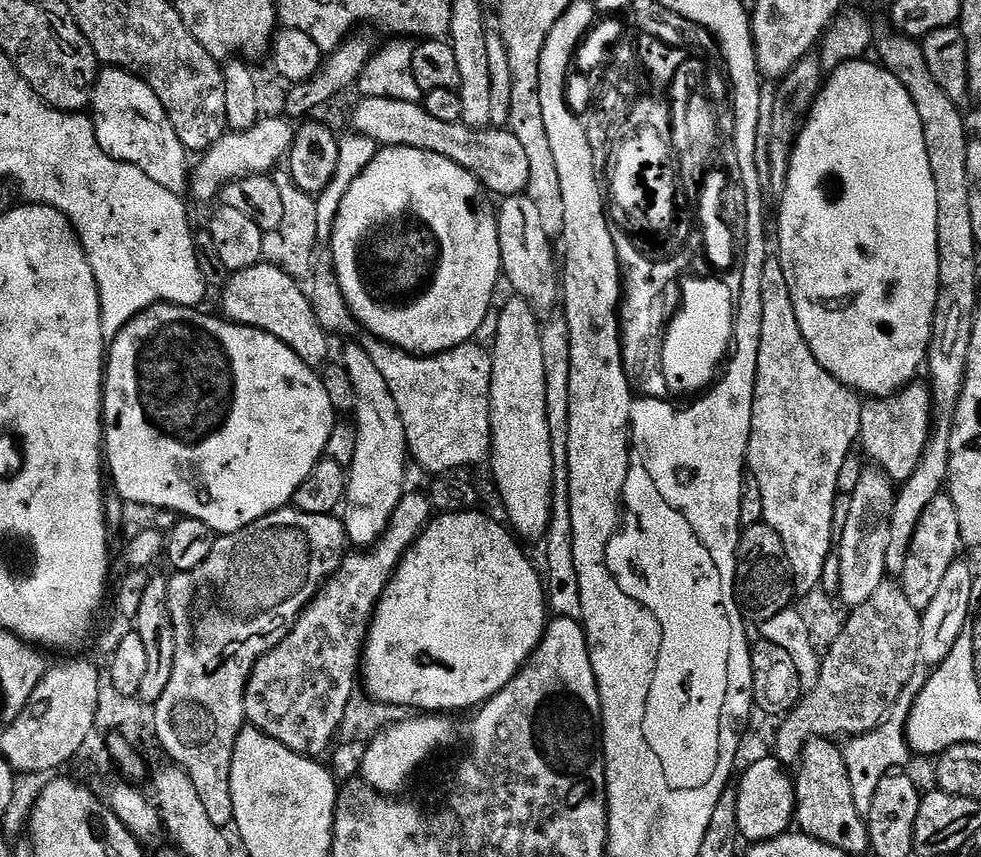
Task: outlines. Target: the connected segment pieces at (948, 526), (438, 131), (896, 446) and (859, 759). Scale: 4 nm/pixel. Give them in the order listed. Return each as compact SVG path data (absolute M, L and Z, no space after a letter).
M947 494L935 496L930 506L922 510L922 518L918 518L918 526L908 547L908 557L902 577L906 598L910 598L915 608L923 610L930 606L931 599L942 583L942 578L945 577L951 564L958 560L956 551L961 551L961 548L958 514L952 497Z
M365 96L360 102L361 104L352 112L352 124L365 140L375 140L377 145L389 148L417 148L434 154L442 154L458 162L458 166L470 170L493 197L498 196L496 198L523 193L527 183L530 182L530 163L526 158L525 148L518 142L515 134L503 127L467 128L462 122L459 124L442 122L442 118L434 118L434 114L426 111L423 103L395 100L394 97Z
M913 382L904 385L899 392L890 396L878 396L869 399L862 407L859 443L864 444L864 452L875 467L882 469L893 482L903 482L914 474L918 462L922 458L922 450L926 450L928 435L932 433L932 390L927 383Z
M904 693L896 700L895 709L888 713L885 721L874 731L865 733L862 736L853 737L847 741L846 748L842 750L845 758L848 780L852 786L852 797L855 808L861 815L866 816L873 806L874 794L877 792L878 782L886 776L894 766L904 765L909 758L912 758L912 751L908 747L907 731L909 714L913 710L915 697Z

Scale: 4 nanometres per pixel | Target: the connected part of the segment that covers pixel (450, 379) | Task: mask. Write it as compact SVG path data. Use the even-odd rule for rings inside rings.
M387 342L379 345L380 356L378 352L378 363L380 373L386 378L386 382L392 391L394 402L400 411L400 417L404 423L404 436L408 440L408 452L421 464L424 468L429 468L430 471L436 472L432 474L448 474L453 470L451 468L464 468L467 464L476 464L479 460L487 461L492 451L492 400L490 398L490 390L492 389L492 357L489 349L479 348L476 342L460 344L456 348L452 348L449 352L437 352L434 356L421 356L411 352L405 352L402 348L397 348Z

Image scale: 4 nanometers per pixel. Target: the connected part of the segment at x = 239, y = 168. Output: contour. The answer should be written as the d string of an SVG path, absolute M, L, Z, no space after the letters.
M283 115L272 116L269 120L260 118L252 128L244 131L229 131L213 147L199 157L200 165L190 176L192 192L200 200L212 200L223 193L224 187L233 180L244 176L259 176L271 173L276 163L283 161L292 151L292 143L296 140L297 129L291 119Z

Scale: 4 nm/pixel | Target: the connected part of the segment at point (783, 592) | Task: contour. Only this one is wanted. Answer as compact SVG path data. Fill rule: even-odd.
M766 523L747 525L740 534L740 555L736 562L736 594L744 604L744 612L756 622L766 621L787 609L797 592L782 538Z

